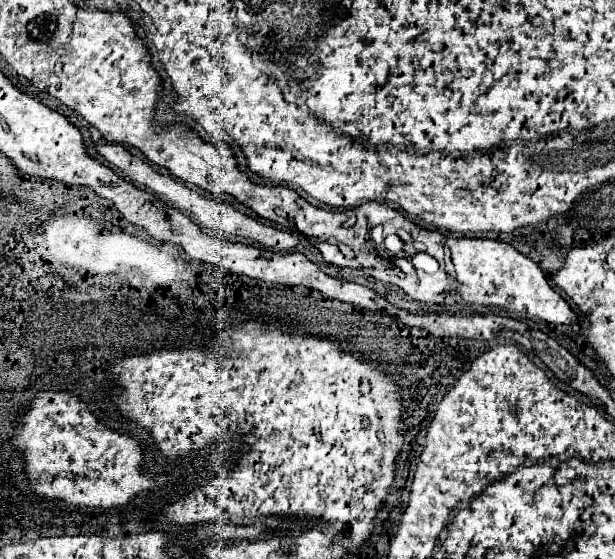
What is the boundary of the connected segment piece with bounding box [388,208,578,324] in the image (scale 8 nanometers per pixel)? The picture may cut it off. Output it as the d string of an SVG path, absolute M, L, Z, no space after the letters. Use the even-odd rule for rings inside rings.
M388 208L388 230L396 232L398 236L412 236L412 240L424 240L424 236L434 236L434 246L440 248L436 252L430 252L432 256L438 258L440 268L436 274L424 274L418 272L416 278L406 278L400 280L400 286L408 296L412 296L418 302L424 304L444 304L446 300L452 302L466 302L466 304L476 304L476 306L504 306L512 308L516 312L524 312L534 318L542 318L546 322L554 324L574 324L578 322L576 314L568 306L568 302L548 284L544 272L540 266L536 266L530 258L522 256L518 250L514 250L510 244L502 244L496 240L486 240L486 238L446 238L438 232L424 232L426 228L410 222L404 218L402 212ZM446 244L448 244L448 258L454 264L454 278L448 276L444 270L444 256L446 256Z

